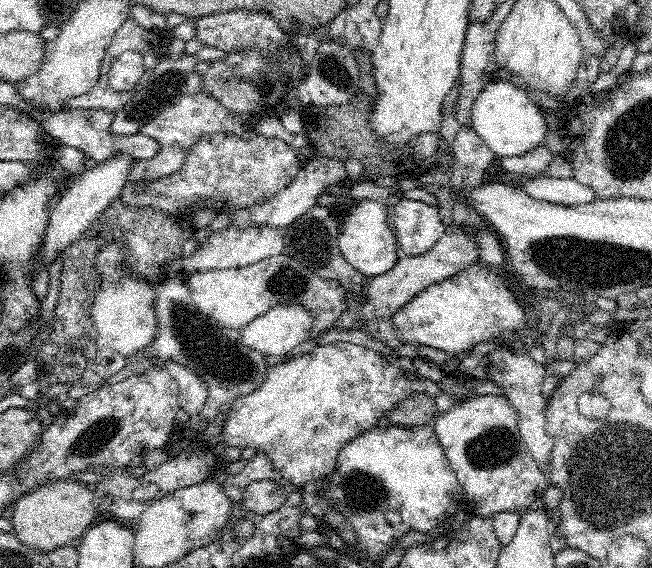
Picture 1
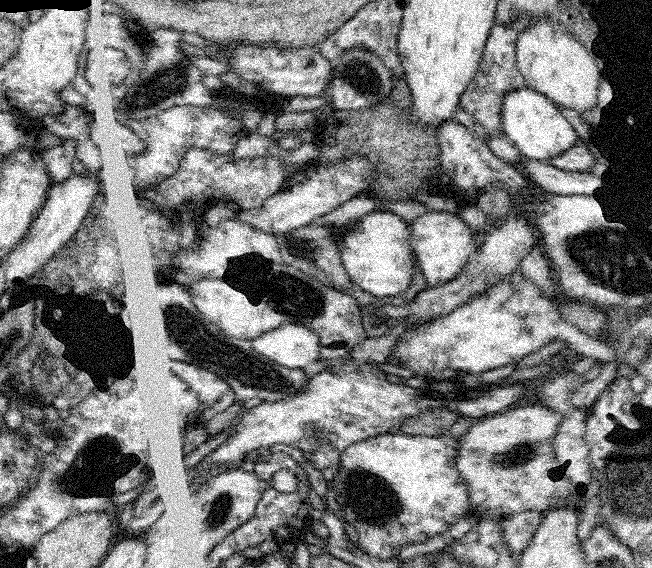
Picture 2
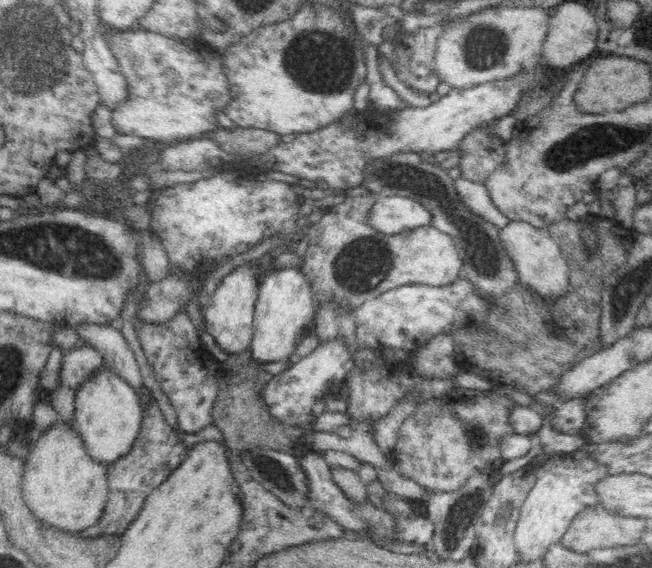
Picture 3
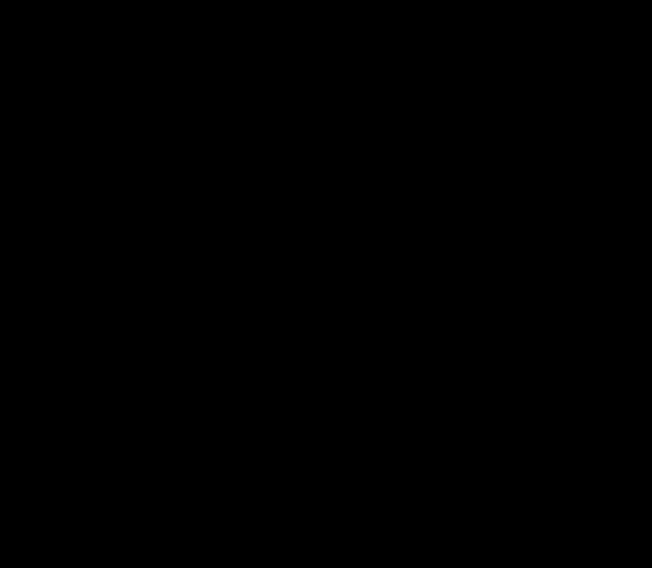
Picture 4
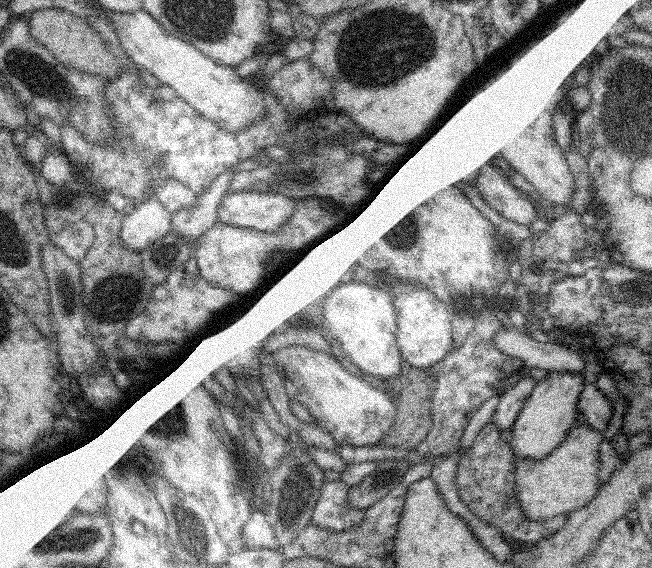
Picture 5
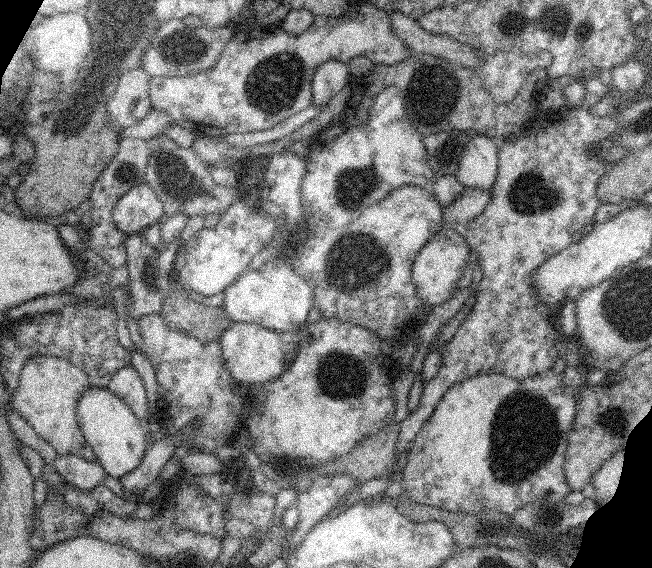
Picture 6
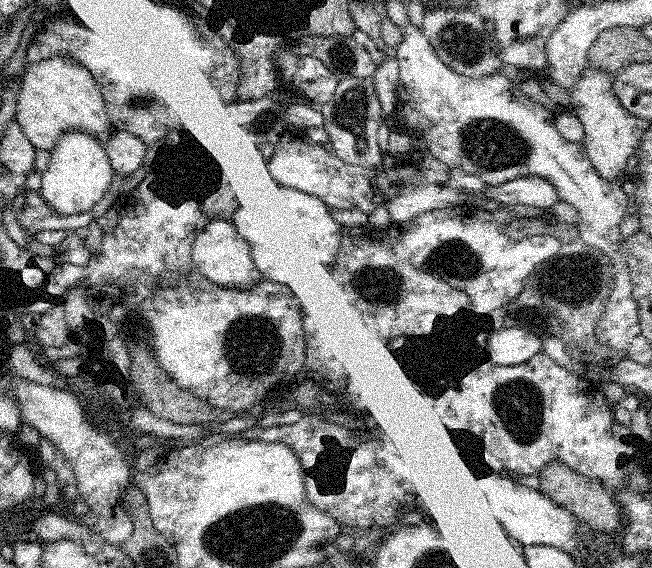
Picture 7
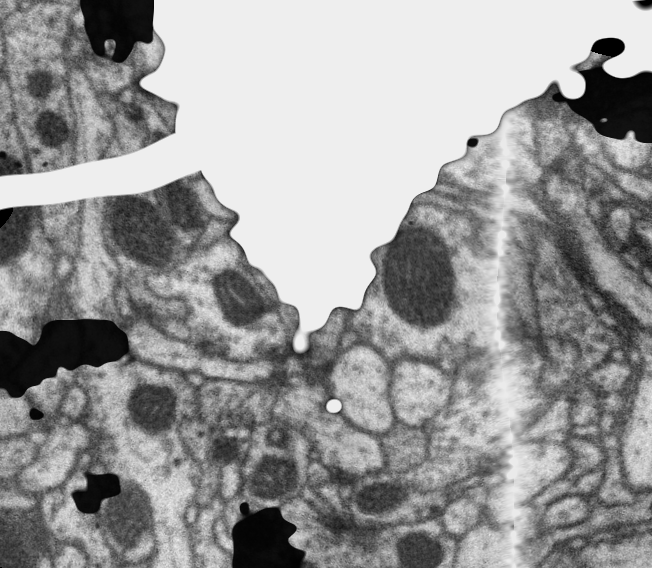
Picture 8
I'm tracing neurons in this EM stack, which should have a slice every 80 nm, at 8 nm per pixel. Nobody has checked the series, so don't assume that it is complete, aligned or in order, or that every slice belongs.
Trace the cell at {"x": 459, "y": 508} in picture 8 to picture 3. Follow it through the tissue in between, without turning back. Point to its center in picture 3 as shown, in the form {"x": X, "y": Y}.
{"x": 112, "y": 344}

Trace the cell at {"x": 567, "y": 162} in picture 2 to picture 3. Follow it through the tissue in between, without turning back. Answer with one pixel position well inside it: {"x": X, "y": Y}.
{"x": 75, "y": 366}

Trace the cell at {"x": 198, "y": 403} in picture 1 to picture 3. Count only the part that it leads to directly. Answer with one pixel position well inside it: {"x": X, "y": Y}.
{"x": 476, "y": 195}

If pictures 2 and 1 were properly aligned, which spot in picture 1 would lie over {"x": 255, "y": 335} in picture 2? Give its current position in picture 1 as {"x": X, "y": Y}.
{"x": 245, "y": 327}

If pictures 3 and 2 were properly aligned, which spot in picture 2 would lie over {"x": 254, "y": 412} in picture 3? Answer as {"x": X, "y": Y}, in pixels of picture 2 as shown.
{"x": 395, "y": 155}

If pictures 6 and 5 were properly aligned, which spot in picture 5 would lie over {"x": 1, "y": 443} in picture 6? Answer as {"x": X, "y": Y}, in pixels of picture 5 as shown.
{"x": 627, "y": 491}

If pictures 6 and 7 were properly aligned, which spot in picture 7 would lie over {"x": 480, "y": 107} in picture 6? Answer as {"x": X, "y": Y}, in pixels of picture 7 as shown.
{"x": 576, "y": 319}

